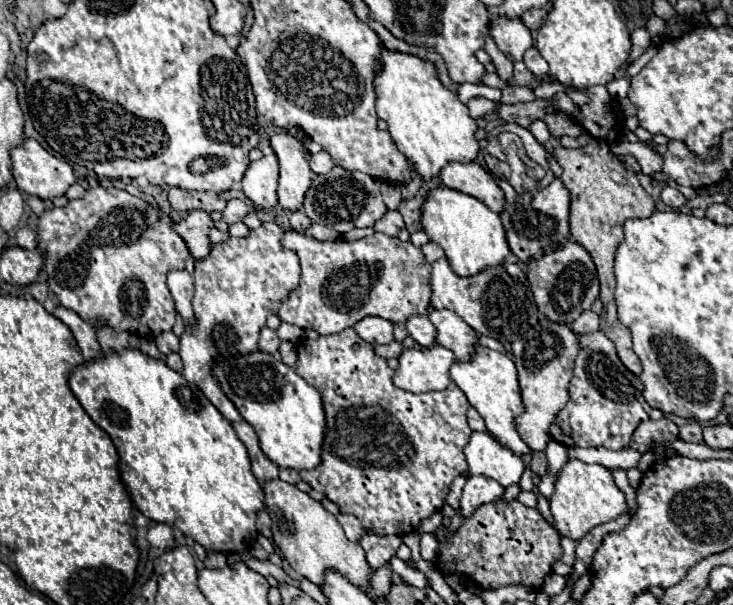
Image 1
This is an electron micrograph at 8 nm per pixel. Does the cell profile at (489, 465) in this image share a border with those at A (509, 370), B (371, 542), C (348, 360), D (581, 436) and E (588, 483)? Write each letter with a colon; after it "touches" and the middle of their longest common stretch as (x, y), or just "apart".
A: touches (502, 444)
B: apart
C: touches (464, 453)
D: apart
E: apart

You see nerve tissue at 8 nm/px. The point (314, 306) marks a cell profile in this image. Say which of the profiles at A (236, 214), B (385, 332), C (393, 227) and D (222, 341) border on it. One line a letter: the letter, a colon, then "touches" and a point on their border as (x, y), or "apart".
A: apart
B: touches (375, 315)
C: touches (386, 234)
D: touches (300, 270)

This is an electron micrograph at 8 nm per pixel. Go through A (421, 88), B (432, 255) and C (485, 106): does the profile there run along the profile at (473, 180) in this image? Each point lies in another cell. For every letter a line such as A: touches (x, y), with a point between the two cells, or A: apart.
A: touches (452, 161)
B: apart
C: apart

